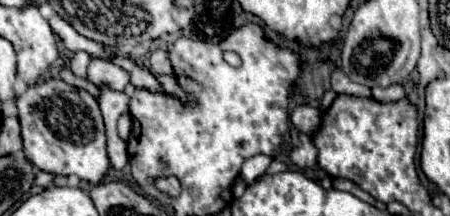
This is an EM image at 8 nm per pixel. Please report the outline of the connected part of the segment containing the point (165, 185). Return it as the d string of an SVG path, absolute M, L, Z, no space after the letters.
M169 176L169 178L159 178L159 180L157 180L157 188L159 188L161 192L169 194L169 196L177 196L177 194L181 192L181 186L177 184L177 180L175 180L173 176Z

